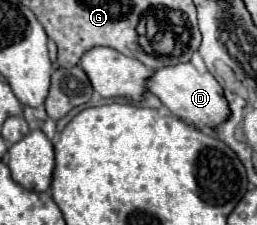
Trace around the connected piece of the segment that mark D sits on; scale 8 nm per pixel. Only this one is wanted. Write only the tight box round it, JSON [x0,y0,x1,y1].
[146,56,230,129]

